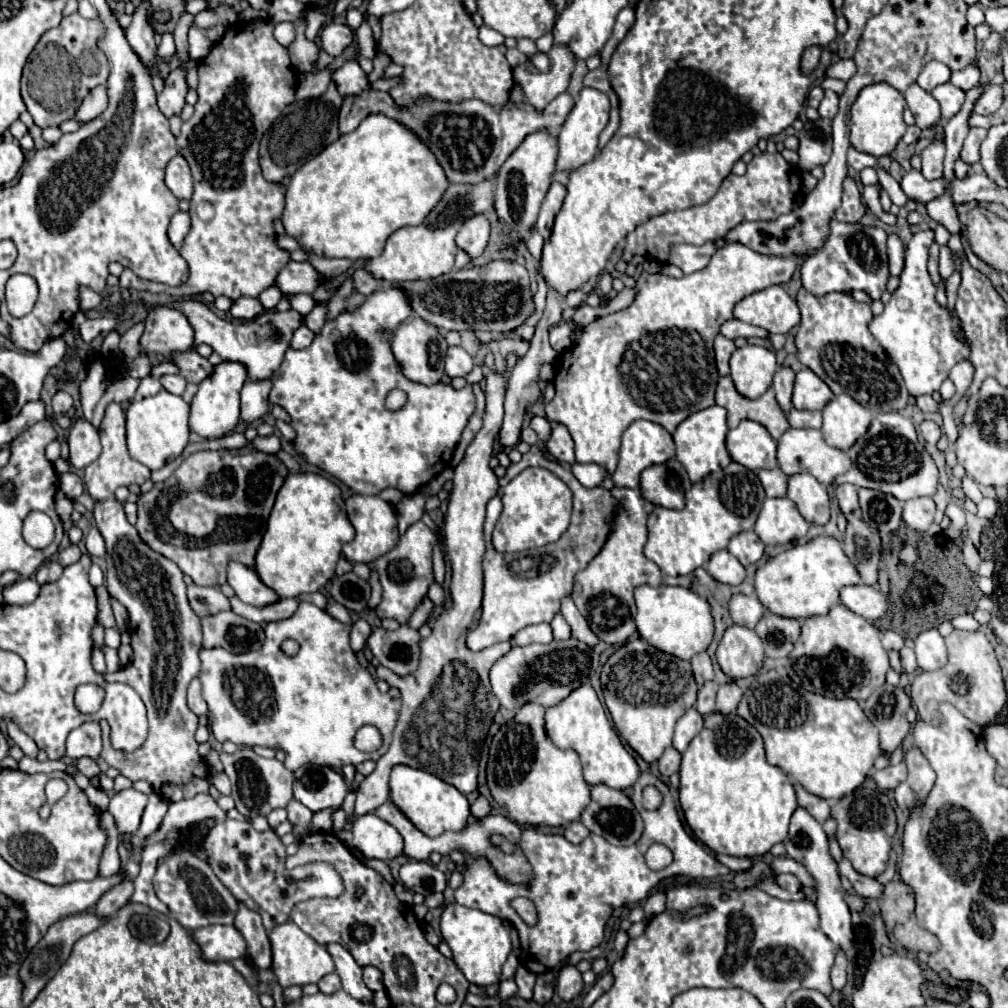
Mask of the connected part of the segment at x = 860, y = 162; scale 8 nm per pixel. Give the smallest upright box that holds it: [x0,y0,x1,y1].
[848,146,878,170]

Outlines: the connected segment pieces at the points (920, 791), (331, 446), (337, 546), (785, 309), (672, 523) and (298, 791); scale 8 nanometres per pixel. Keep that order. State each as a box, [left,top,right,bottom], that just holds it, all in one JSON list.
[[894,748,936,810],[270,284,476,494],[254,472,354,598],[734,286,800,334],[644,462,764,576],[294,766,348,812]]

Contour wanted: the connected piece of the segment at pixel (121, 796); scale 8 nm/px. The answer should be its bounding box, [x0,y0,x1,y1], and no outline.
[108,788,148,834]

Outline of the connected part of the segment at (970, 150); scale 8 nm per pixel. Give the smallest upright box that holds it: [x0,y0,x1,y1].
[962,128,986,164]

